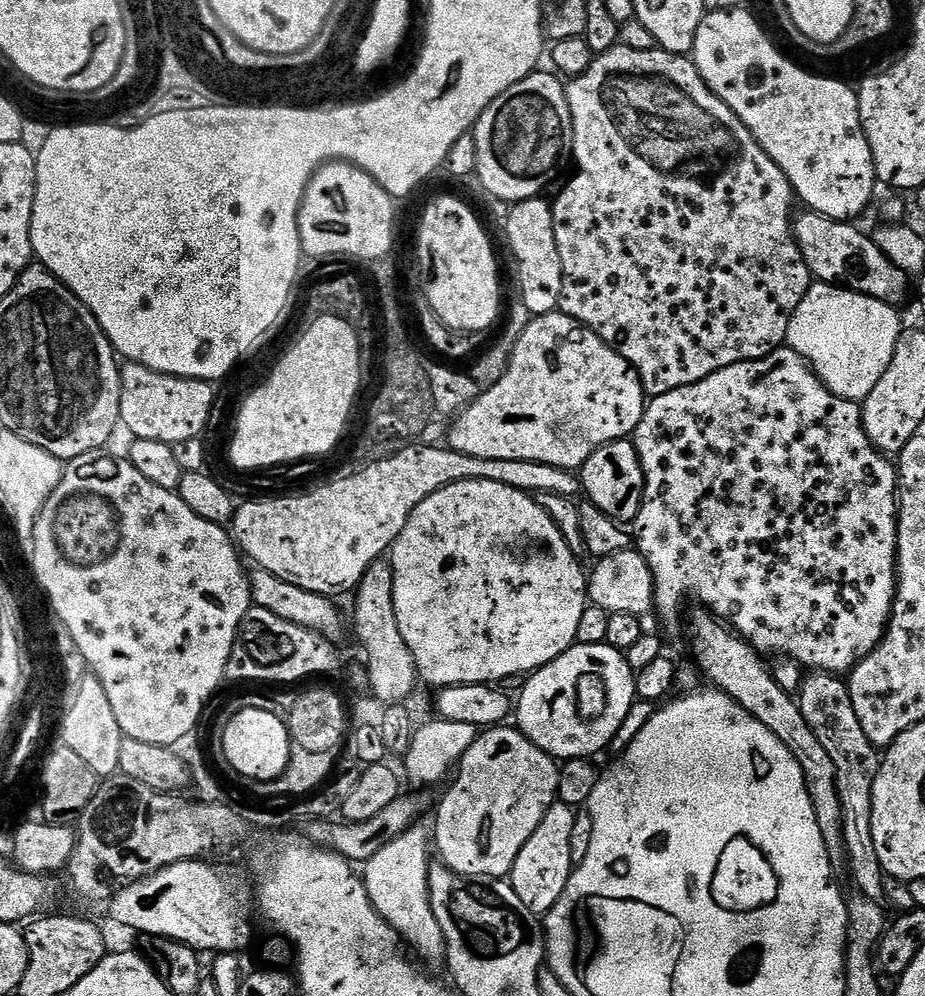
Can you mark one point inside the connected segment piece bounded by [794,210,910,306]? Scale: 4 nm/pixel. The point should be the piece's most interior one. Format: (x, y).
(835, 251)

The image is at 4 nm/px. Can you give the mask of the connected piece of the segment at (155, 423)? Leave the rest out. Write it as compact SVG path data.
M125 363L120 369L122 402L120 423L138 440L153 440L174 445L186 438L203 437L204 427L212 416L216 392L207 380L191 380L181 376L162 374L141 364Z

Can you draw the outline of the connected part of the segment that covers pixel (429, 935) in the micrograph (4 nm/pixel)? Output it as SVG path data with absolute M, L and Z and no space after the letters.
M424 826L412 828L394 838L390 846L382 846L382 850L363 865L362 879L372 907L397 932L401 941L428 960L443 961L446 956L444 935L442 926L438 926L438 918L434 918L428 893L428 852L430 856L429 829L427 832Z

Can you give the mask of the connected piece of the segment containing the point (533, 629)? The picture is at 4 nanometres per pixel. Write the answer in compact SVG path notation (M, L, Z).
M485 480L454 482L453 484L442 486L442 490L438 490L434 494L430 494L430 498L426 498L426 502L419 504L410 514L410 518L406 522L402 534L398 534L398 538L392 543L390 549L390 563L393 570L394 611L397 614L398 627L402 632L402 637L405 638L407 646L410 648L410 653L413 655L417 677L419 677L423 683L425 680L426 683L433 684L433 689L436 690L446 687L456 687L459 684L487 684L492 686L497 683L495 680L508 680L511 676L521 675L520 677L523 677L525 674L537 672L542 666L554 662L554 658L558 658L567 648L571 648L572 645L576 643L578 621L582 619L584 609L587 608L590 603L588 597L588 576L586 575L585 569L580 569L581 561L570 550L566 538L562 538L558 526L554 526L554 518L550 518L550 514L546 514L546 510L542 510L540 501L535 495L518 490L514 486L502 486L502 482L486 482Z

